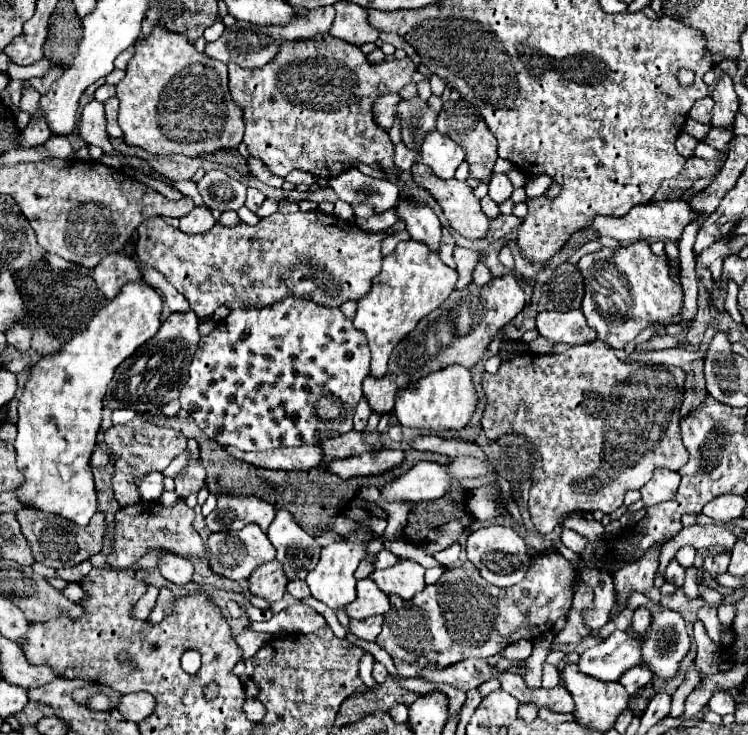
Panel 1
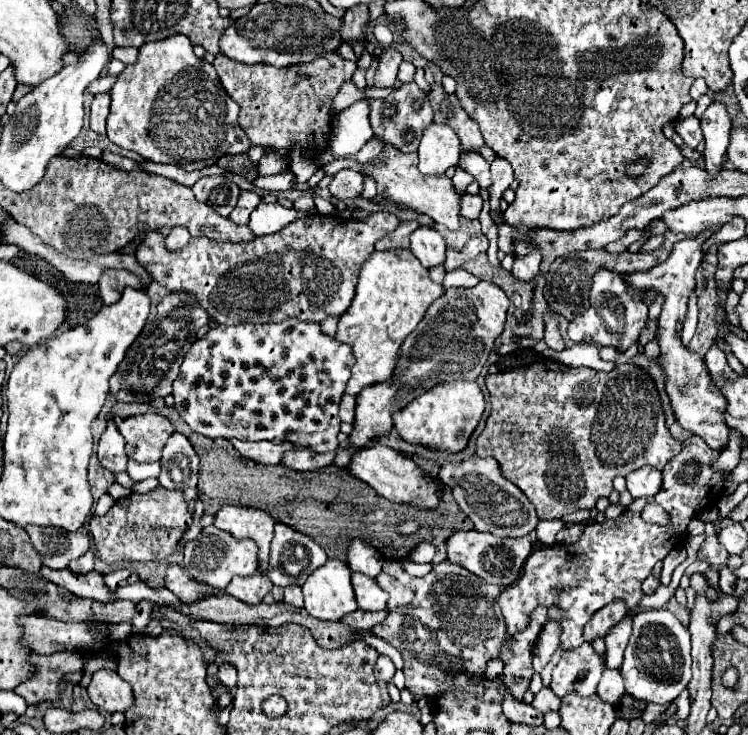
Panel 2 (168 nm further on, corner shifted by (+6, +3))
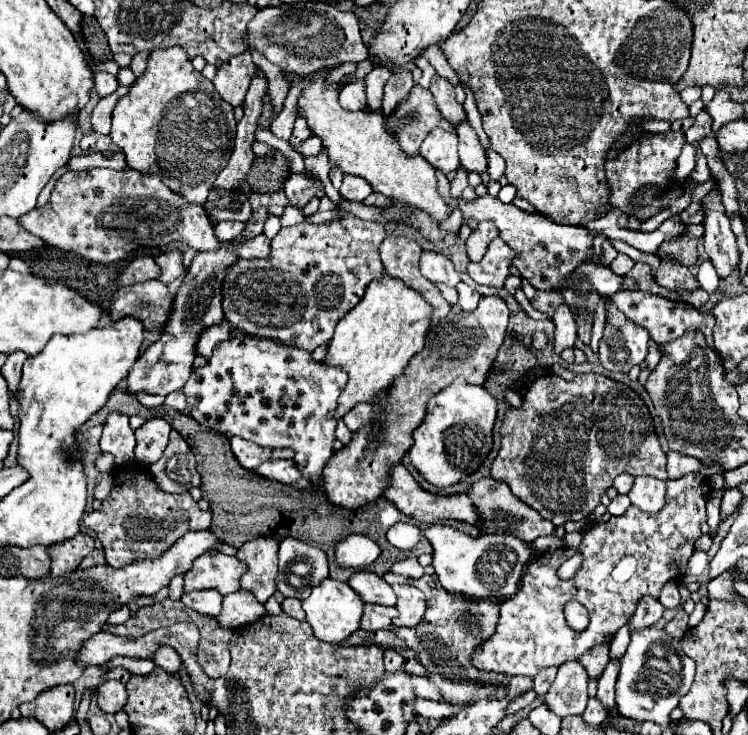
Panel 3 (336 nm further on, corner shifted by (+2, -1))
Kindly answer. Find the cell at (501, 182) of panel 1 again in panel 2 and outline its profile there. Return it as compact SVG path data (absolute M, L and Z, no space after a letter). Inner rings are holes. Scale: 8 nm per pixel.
M462 152L456 166L472 174L482 188L490 186L490 162L486 162L478 152Z

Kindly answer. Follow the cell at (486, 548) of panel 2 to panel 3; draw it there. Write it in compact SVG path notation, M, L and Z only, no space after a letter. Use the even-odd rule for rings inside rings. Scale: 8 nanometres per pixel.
M434 524L424 534L434 548L432 566L440 578L440 584L452 594L460 594L464 598L474 598L474 600L488 598L488 596L496 596L498 600L510 598L514 592L518 592L518 582L534 552L538 552L538 550L554 552L564 546L562 538L558 538L554 534L538 538L530 544L524 544L514 536L496 536L494 534L494 536L472 538L472 536L468 536L456 528L444 526L444 524Z

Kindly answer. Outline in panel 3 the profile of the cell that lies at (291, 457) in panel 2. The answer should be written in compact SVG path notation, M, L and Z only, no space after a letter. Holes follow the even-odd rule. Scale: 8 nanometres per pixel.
M270 460L270 462L264 462L260 468L256 468L254 472L284 484L294 484L302 476L294 460Z

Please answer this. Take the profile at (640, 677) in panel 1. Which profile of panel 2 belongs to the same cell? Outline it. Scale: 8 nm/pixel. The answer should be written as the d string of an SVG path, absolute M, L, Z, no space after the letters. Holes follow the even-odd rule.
M604 670L598 688L596 688L596 696L608 704L614 704L622 698L624 690L622 690L622 674L620 670Z

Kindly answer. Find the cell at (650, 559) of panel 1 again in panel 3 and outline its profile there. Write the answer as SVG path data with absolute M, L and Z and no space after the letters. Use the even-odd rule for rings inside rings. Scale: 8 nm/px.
M610 640L602 642L602 646L594 646L592 650L588 650L578 658L578 662L588 670L590 678L598 678L608 660L610 660Z

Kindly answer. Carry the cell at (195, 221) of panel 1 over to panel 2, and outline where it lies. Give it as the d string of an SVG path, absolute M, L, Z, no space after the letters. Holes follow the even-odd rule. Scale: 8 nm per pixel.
M176 226L176 228L172 228L172 232L166 236L166 248L168 250L180 250L180 248L184 248L186 244L188 244L188 240L190 240L190 234L186 234L186 228L182 228L182 226Z

